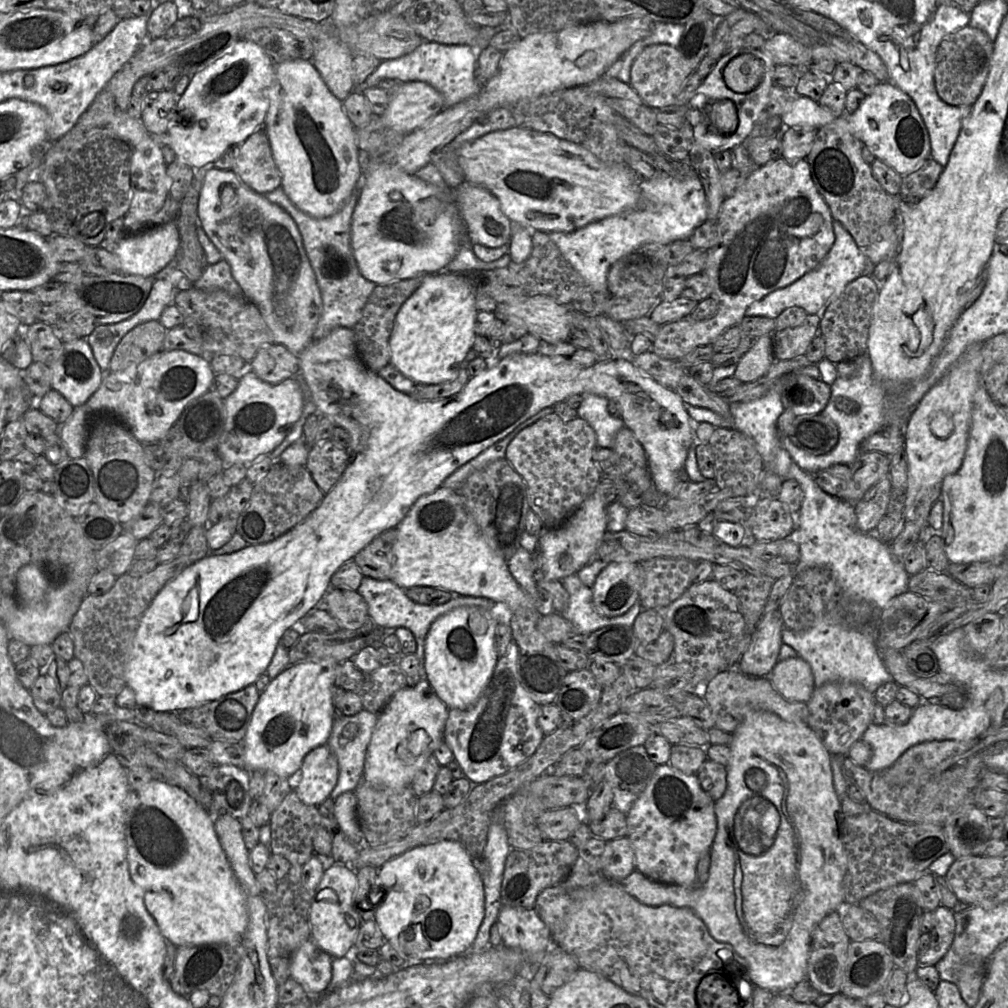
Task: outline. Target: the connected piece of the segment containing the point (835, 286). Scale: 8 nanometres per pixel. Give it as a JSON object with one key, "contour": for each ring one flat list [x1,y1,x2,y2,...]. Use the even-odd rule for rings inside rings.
{"contour":[[834,220,833,230,835,234,834,244,818,267,804,274,787,287,778,289,752,303,745,315,776,319,785,309,793,306,801,307,807,314,821,315,822,311,841,295,849,283,864,274,871,275,874,264,868,263,864,252,847,229,839,221]]}

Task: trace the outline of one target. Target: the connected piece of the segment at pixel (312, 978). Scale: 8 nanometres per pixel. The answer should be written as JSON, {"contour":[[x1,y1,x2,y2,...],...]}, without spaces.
{"contour":[[312,939,304,942,293,954,290,975,305,988,307,998,319,998,327,992,332,980,332,958]]}

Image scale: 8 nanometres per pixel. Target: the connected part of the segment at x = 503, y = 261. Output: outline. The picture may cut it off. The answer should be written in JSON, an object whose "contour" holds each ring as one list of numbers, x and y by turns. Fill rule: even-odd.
{"contour":[[510,241,499,247,499,250,504,251,505,255,497,260,485,262,475,255,471,244,463,242,446,268,451,273,460,273,474,269,496,269,507,267,511,262,511,257,508,253,509,248]]}

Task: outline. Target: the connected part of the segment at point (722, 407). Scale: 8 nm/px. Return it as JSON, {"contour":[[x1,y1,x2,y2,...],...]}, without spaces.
{"contour":[[688,372,680,380,676,391,685,404,688,403,693,406,714,410,715,413,723,418,726,424,725,428,736,429,727,403,707,389,705,385,698,383]]}

